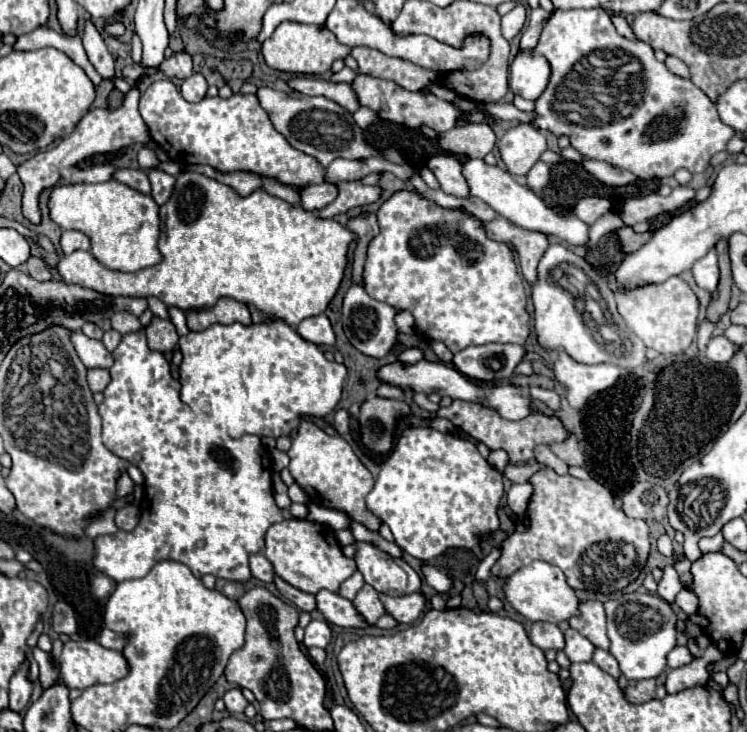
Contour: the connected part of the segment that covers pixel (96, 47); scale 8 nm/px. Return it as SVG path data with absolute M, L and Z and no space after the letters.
M91 22L85 24L83 46L85 46L85 52L87 52L87 56L89 56L89 62L95 66L95 70L97 70L103 78L111 80L111 82L115 84L115 88L125 94L125 92L131 88L131 84L125 82L123 78L117 78L117 76L115 76L113 56L109 54L107 46L105 46L105 42L103 42L103 38L101 38L101 34L97 32L97 28L95 28Z

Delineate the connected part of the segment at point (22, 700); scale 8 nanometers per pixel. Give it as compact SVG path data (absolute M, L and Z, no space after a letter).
M25 660L11 678L9 708L15 712L21 712L29 704L29 696L33 692L33 682L29 680L27 674L29 674L29 660Z

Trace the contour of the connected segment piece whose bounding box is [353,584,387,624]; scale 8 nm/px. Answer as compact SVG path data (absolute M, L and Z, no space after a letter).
M365 584L365 586L359 590L359 594L357 594L357 598L353 600L353 604L355 604L355 608L365 616L365 620L367 620L369 624L375 624L381 616L387 614L385 606L381 606L379 592L377 592L373 586L369 586L369 584Z

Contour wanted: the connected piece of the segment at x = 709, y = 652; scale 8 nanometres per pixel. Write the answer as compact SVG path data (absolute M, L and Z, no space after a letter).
M709 644L701 658L695 658L687 666L669 670L667 672L667 682L665 682L667 694L677 694L677 692L681 692L685 688L691 688L691 686L705 686L707 680L709 680L709 674L707 674L705 668L707 668L709 662L717 662L719 658L723 658L723 652L717 650L713 644Z

